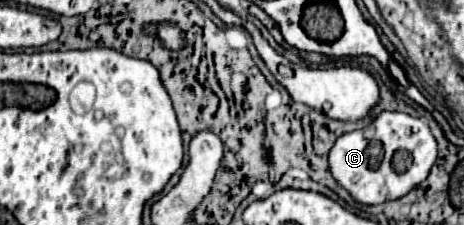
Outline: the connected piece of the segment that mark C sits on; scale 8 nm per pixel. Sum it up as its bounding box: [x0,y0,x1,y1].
[330,112,436,204]

